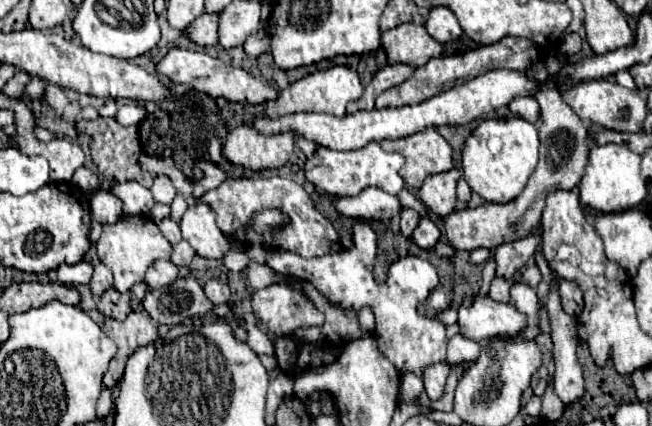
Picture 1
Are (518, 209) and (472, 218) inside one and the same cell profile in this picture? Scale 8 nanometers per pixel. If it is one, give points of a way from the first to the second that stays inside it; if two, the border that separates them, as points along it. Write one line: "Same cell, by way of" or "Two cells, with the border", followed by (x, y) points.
Same cell, by way of (496, 220)

